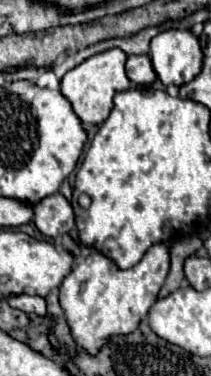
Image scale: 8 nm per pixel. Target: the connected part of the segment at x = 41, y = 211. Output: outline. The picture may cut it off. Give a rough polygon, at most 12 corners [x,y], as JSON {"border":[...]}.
{"border":[[62,194],[34,206],[36,228],[50,238],[74,228]]}

